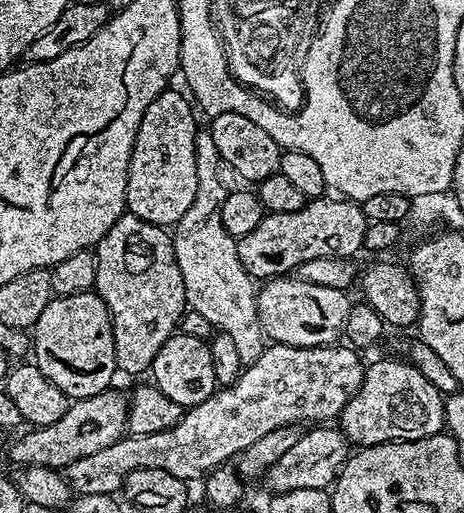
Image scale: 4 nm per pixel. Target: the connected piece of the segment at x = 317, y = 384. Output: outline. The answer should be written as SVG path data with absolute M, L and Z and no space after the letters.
M343 343L318 345L317 347L293 347L292 345L268 344L266 348L264 348L262 355L255 360L252 365L246 366L231 386L216 388L215 394L213 394L209 399L205 399L205 403L194 405L193 408L186 410L183 418L181 418L176 425L169 427L165 431L124 435L121 439L117 439L117 443L109 443L109 447L103 448L102 451L96 451L93 455L85 455L81 459L69 463L65 470L67 481L71 484L72 490L79 495L105 495L106 493L112 495L118 494L123 488L123 480L133 471L137 471L138 469L160 469L161 471L169 471L169 475L177 475L177 479L181 479L188 483L194 482L194 477L198 477L198 479L202 478L217 466L226 463L226 461L238 458L239 455L249 447L249 443L257 443L257 439L261 439L261 435L269 435L269 431L277 431L286 425L299 425L300 423L304 423L303 421L311 421L307 423L334 422L336 418L338 418L341 410L343 410L343 408L349 403L349 399L353 399L353 395L358 391L363 382L365 361L362 361L359 357L362 356L360 356L356 350Z

